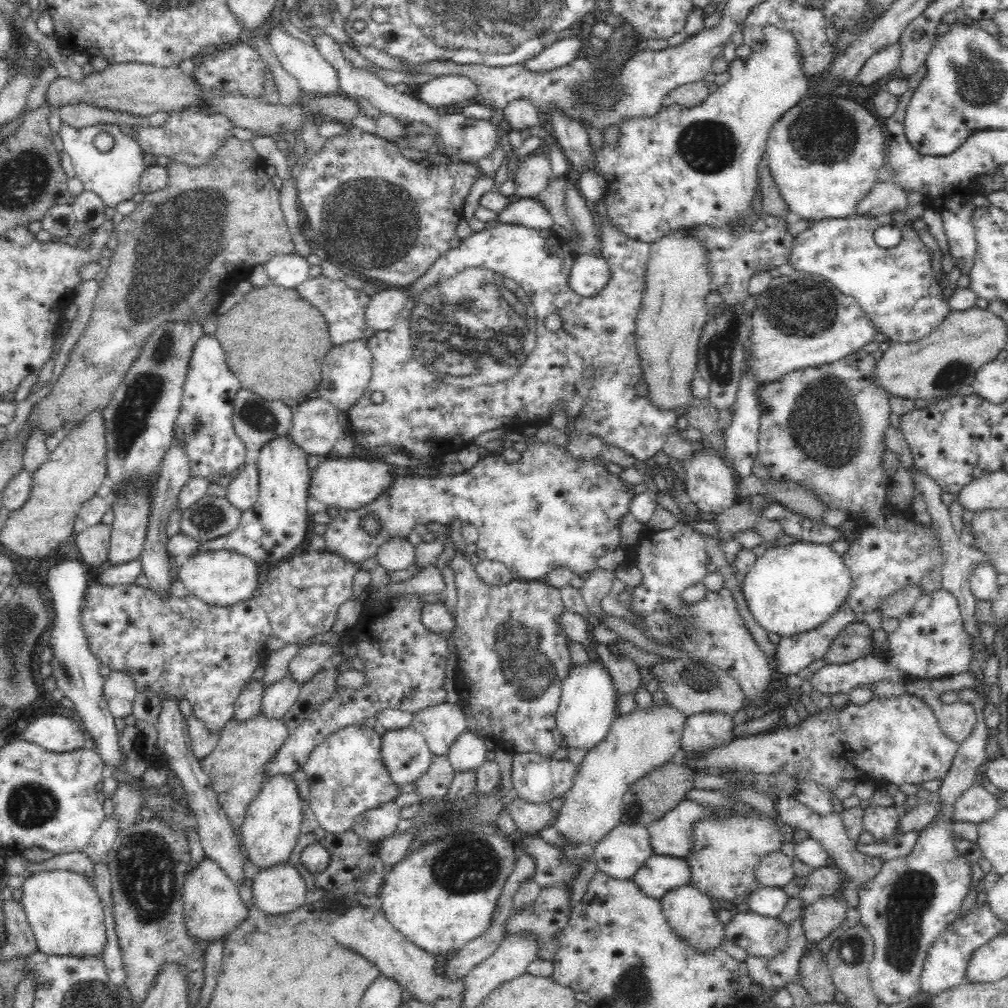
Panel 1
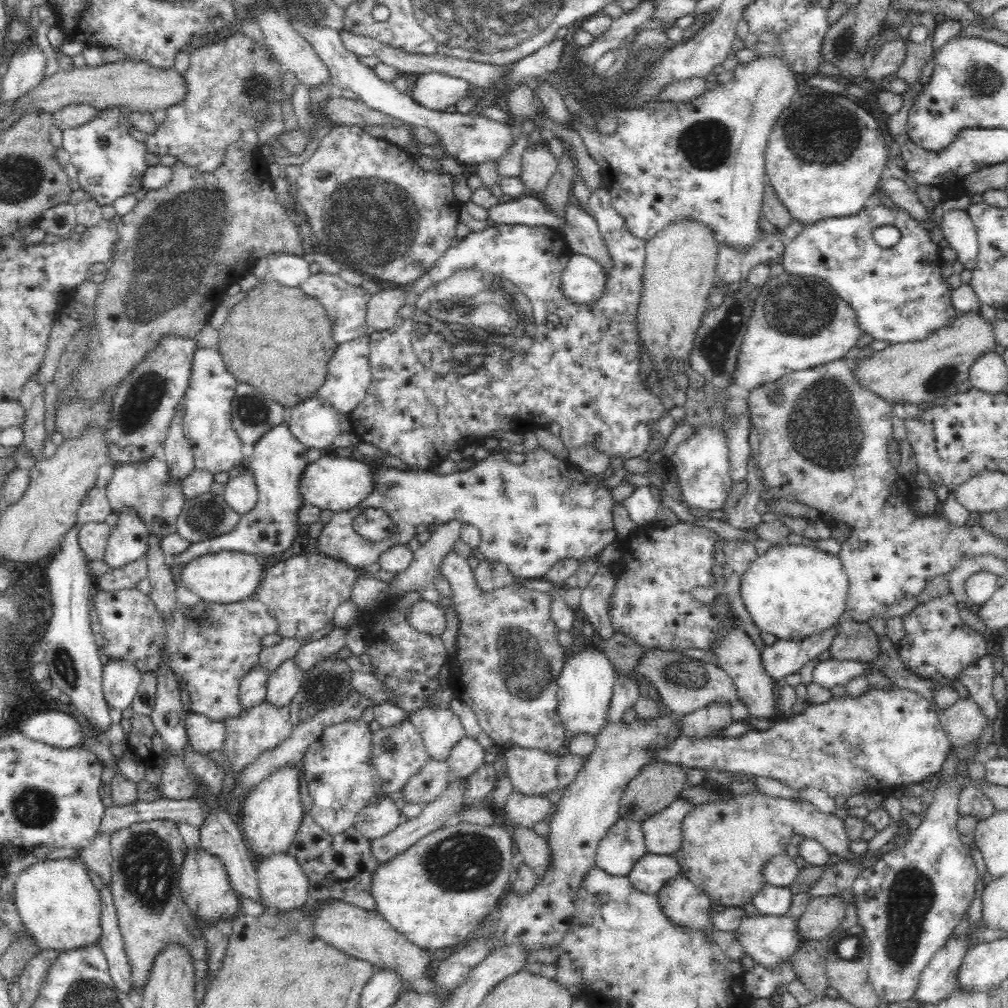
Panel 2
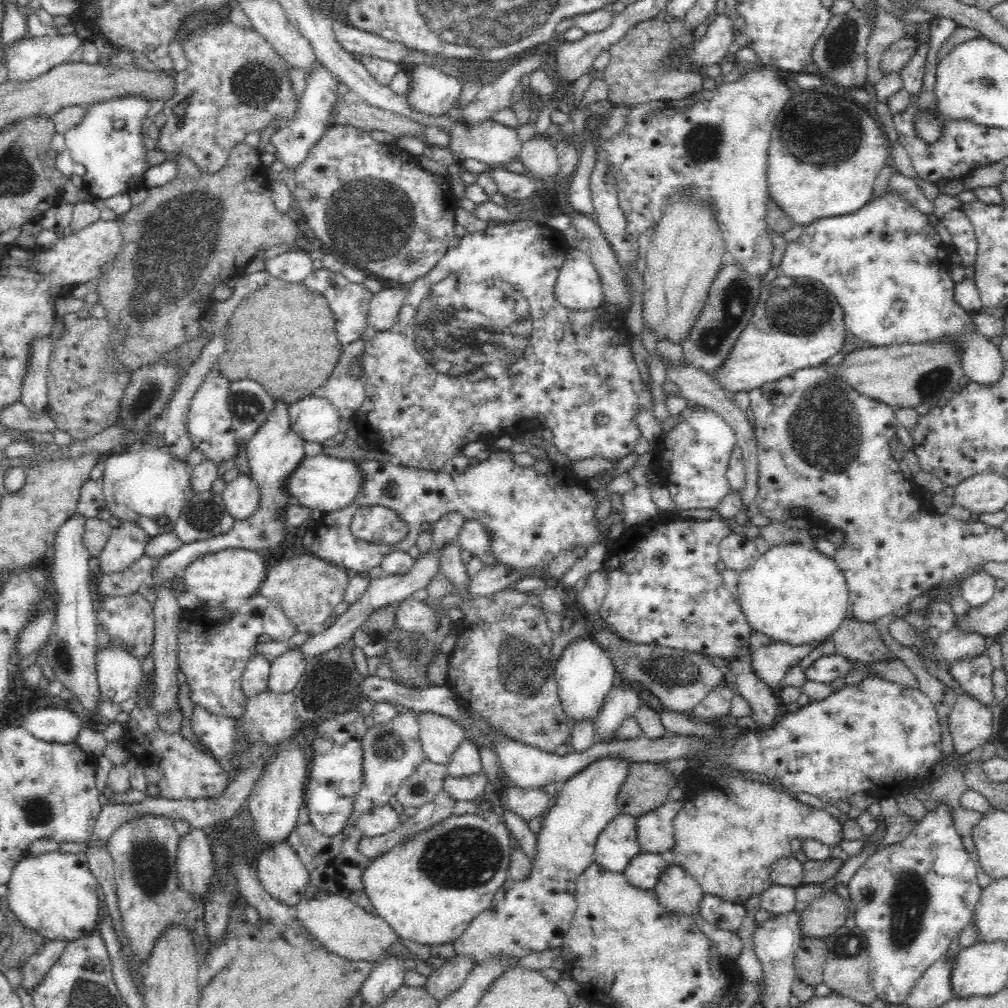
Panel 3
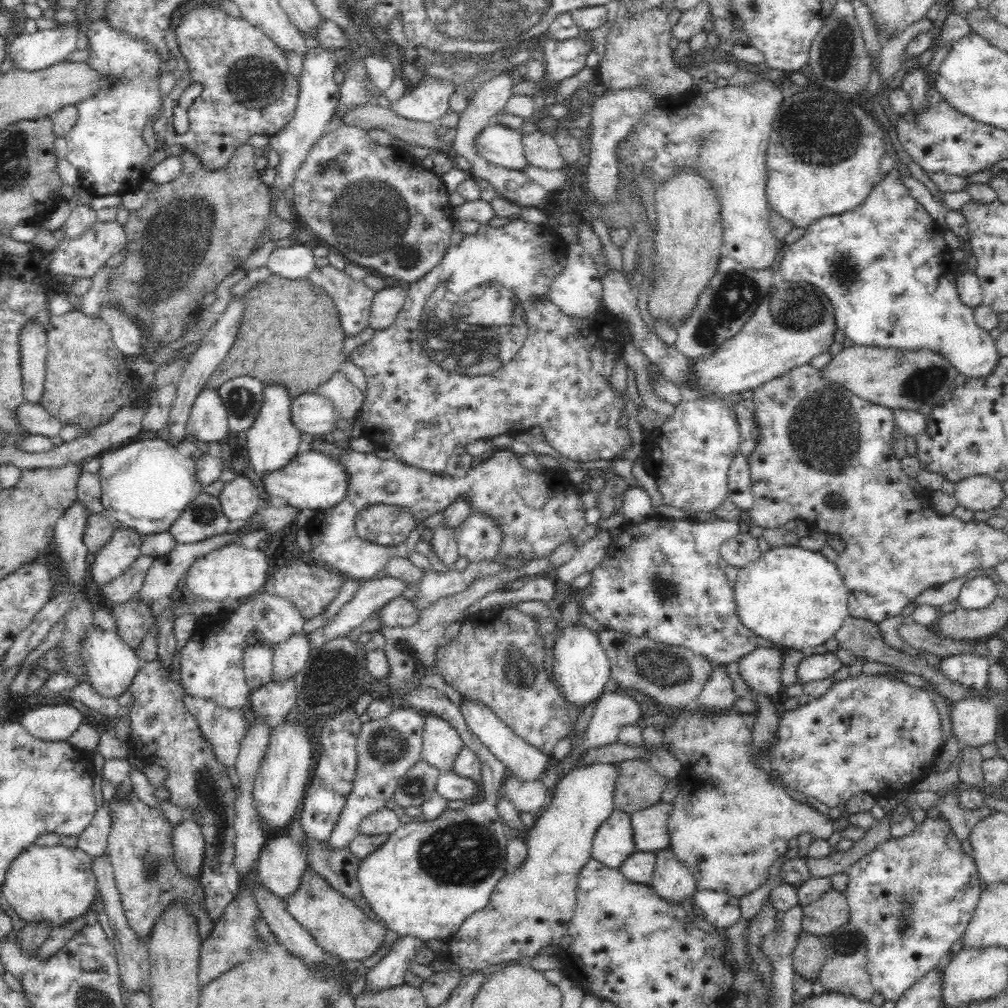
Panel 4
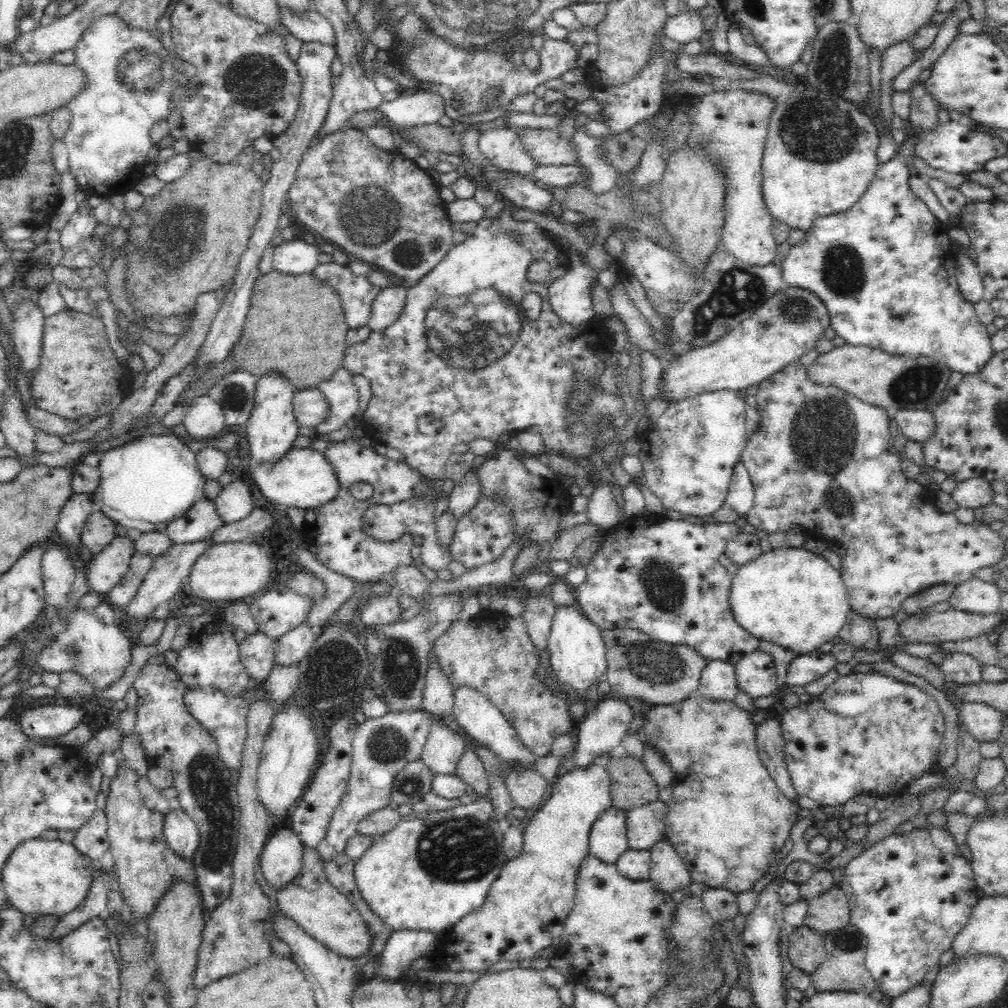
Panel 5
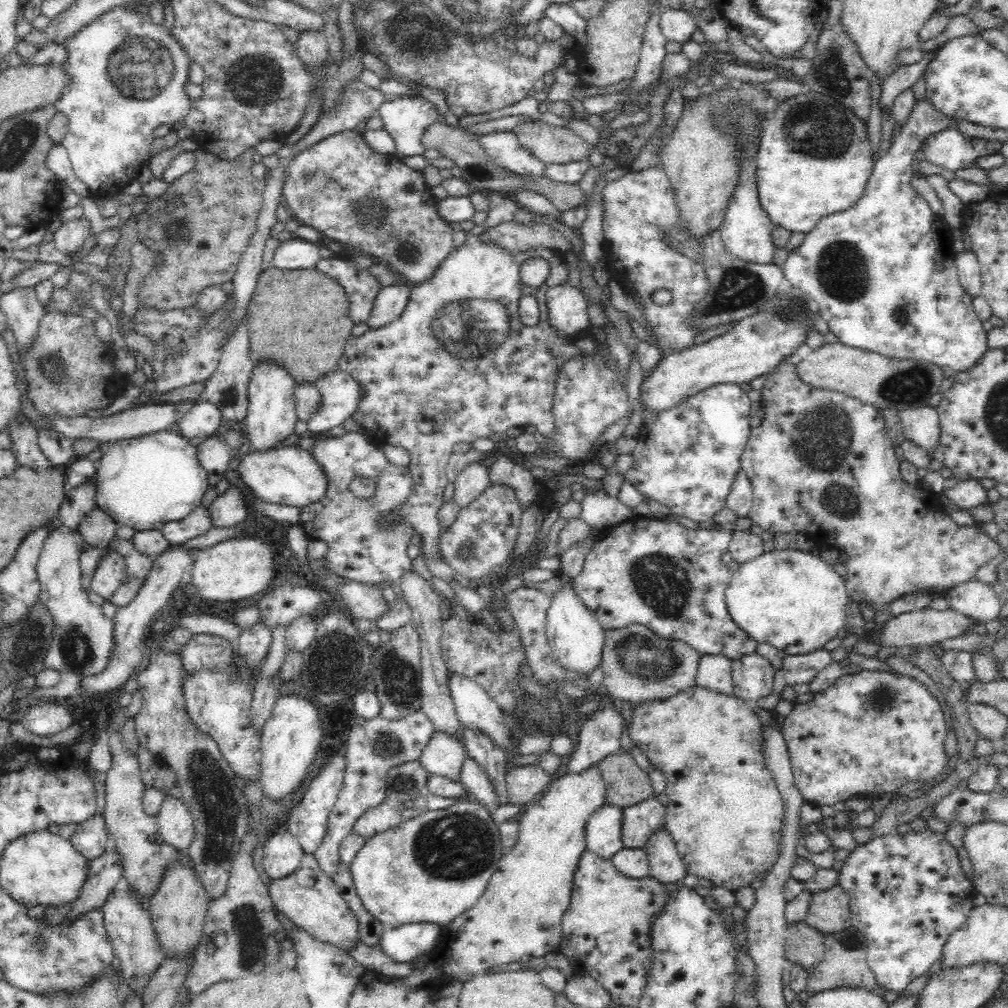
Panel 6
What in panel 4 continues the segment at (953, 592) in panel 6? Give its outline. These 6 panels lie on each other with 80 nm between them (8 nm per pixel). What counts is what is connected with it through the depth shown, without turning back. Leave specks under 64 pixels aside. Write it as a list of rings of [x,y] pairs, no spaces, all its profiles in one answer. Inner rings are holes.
[[[988,573],[984,577],[967,581],[956,597],[956,605],[966,610],[982,610],[993,604],[997,598],[997,590]]]

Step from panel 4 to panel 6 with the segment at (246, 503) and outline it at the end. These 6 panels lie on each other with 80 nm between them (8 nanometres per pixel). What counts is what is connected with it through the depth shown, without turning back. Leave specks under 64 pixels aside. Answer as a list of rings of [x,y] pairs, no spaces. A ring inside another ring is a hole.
[[[230,486],[208,507],[213,528],[232,528],[247,519],[248,506],[240,489]]]

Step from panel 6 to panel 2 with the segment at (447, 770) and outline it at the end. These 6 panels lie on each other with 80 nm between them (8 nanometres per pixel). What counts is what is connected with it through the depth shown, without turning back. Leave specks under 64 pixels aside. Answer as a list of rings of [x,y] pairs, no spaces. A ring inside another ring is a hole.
[[[422,707],[409,713],[417,727],[428,758],[446,761],[450,751],[465,737],[460,718],[450,709]]]

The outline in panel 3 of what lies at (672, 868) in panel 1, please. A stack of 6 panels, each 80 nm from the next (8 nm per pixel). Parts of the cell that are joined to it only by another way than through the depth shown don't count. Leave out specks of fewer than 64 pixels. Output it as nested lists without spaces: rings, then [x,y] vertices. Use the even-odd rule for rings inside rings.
[[[638,852],[636,856],[630,858],[623,873],[630,884],[638,888],[653,890],[666,864],[668,864],[667,856],[659,853]]]

